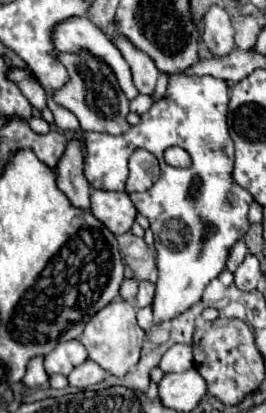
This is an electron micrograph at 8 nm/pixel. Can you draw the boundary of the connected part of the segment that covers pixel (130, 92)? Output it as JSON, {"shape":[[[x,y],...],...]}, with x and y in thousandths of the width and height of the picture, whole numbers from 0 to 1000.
{"shape":[[[271,39],[256,48],[218,53],[195,73],[195,107],[211,121],[241,121],[241,126],[308,121],[308,116],[346,121],[361,140],[391,140],[391,150],[421,160],[474,237],[504,242],[519,232],[519,218],[496,199],[489,160],[459,140],[451,121],[436,121],[421,97],[368,63],[353,63],[331,48],[331,39]]]}

